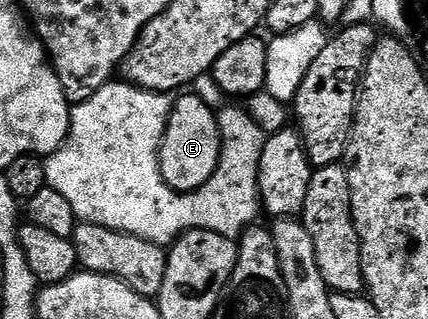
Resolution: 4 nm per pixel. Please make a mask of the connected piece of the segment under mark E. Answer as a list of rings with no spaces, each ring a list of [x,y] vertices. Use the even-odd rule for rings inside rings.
[[[181,93],[174,98],[165,136],[161,138],[161,172],[163,181],[171,190],[182,193],[194,191],[215,173],[221,145],[221,128],[217,124],[217,117],[218,112],[197,95]]]

